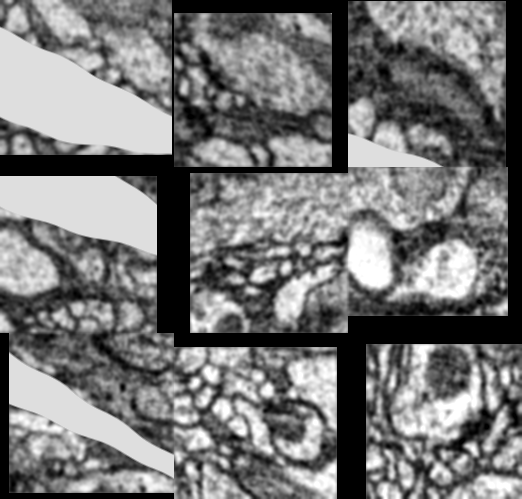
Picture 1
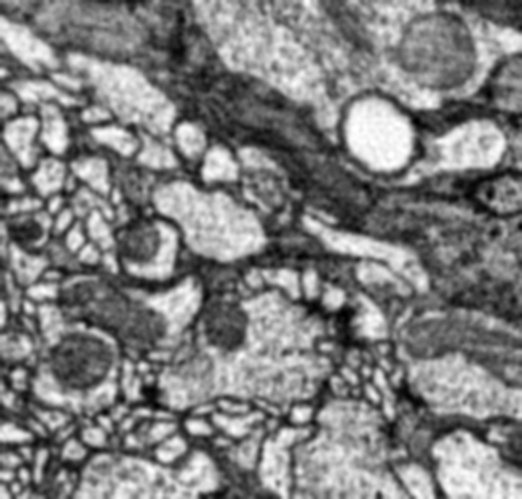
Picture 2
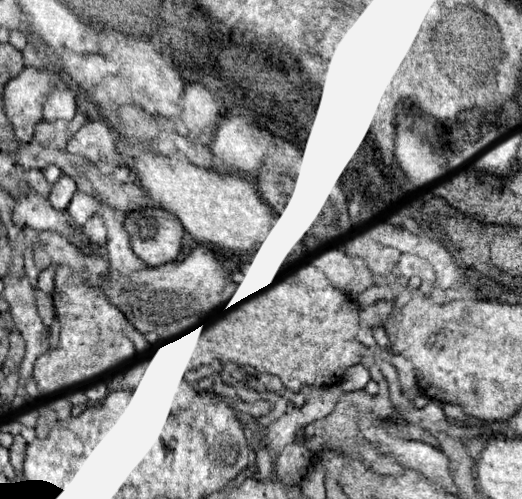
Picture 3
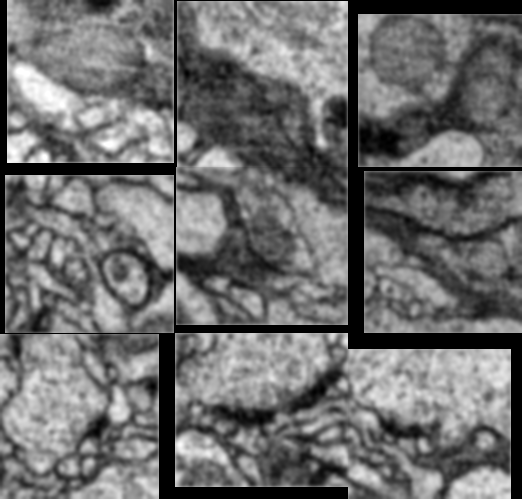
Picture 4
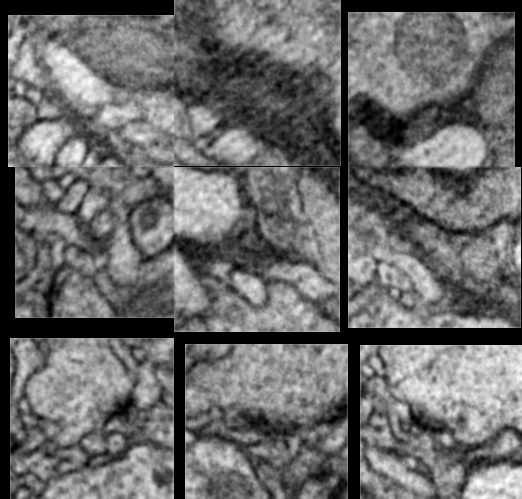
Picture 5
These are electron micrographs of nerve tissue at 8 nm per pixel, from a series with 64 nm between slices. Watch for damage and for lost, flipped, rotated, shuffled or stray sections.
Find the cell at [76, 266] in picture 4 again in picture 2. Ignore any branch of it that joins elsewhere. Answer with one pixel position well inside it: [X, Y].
[87, 253]

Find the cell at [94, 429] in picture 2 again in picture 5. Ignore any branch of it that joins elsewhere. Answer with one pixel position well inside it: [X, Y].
[117, 442]

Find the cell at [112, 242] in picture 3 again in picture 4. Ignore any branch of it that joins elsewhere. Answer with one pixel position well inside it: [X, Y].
[111, 316]

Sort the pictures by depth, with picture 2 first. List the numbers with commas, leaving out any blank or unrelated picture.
2, 1, 3, 5, 4

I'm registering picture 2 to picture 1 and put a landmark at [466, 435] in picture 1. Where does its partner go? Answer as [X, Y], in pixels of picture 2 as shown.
[100, 412]

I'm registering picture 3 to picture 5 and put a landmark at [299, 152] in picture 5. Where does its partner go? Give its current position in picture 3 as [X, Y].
[348, 175]

